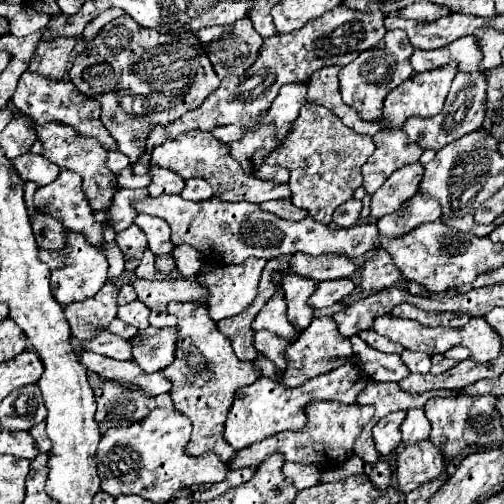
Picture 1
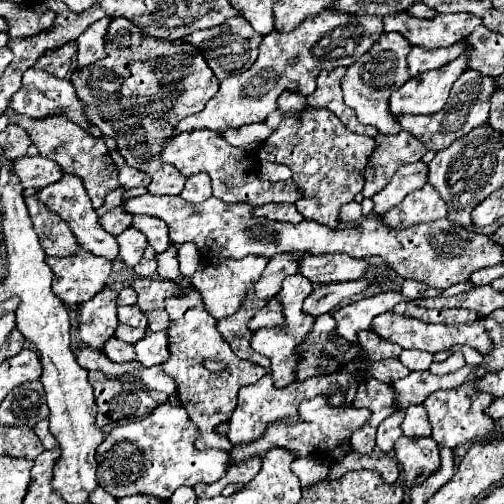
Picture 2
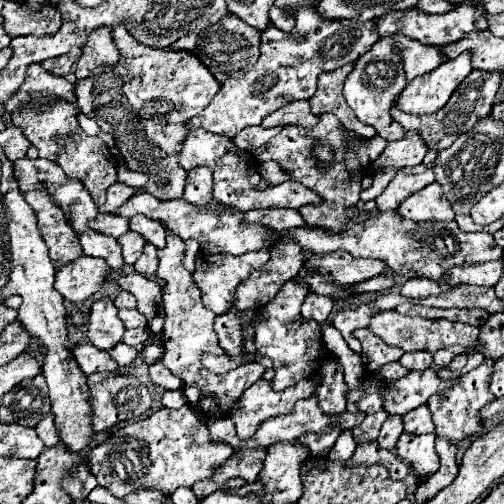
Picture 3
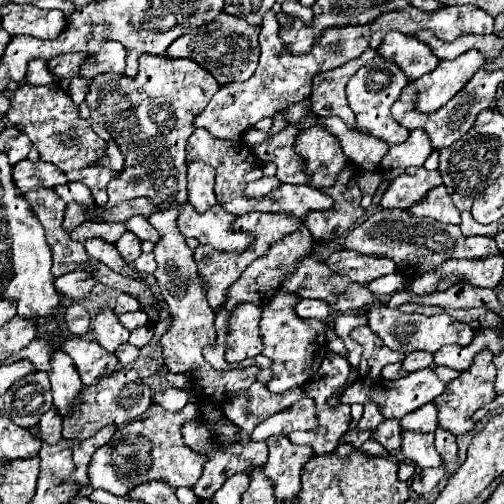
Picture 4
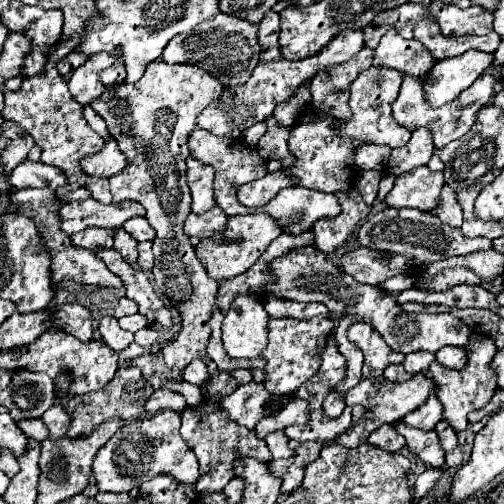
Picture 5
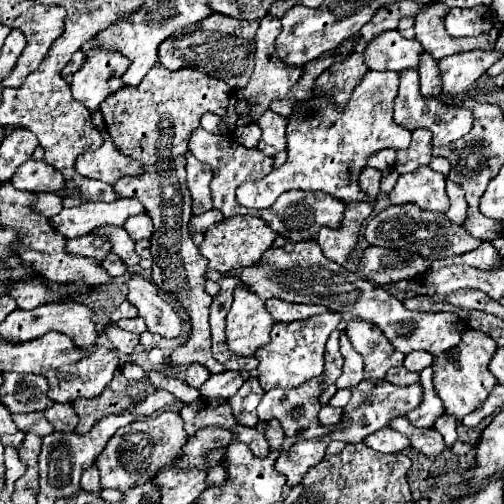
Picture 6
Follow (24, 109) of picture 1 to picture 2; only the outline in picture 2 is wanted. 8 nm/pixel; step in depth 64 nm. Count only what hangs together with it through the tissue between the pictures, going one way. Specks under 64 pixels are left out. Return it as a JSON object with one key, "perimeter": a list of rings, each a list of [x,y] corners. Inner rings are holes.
{"perimeter":[[[28,68],[24,72],[24,78],[22,78],[22,88],[12,96],[10,104],[8,104],[16,114],[28,114],[28,116],[52,116],[56,112],[64,112],[64,116],[68,116],[72,122],[76,124],[82,124],[82,128],[86,130],[88,128],[88,120],[84,116],[84,106],[80,104],[74,88],[72,88],[72,82],[66,80],[66,78],[56,78],[56,76],[50,76],[48,72],[44,70],[36,70],[36,68]]]}

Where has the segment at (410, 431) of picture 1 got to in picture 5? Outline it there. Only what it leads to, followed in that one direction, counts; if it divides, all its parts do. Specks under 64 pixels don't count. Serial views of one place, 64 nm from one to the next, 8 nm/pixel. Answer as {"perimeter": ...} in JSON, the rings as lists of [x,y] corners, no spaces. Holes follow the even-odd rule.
{"perimeter":[[[430,394],[428,400],[420,408],[416,408],[408,416],[404,416],[404,422],[408,426],[420,428],[420,430],[434,430],[434,426],[440,420],[442,420],[442,406],[440,406],[440,400],[436,398],[436,394]]]}

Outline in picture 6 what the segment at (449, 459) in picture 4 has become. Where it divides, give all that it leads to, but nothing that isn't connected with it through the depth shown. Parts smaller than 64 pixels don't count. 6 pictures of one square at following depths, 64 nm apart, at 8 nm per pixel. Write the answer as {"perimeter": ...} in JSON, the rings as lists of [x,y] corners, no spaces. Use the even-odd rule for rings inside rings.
{"perimeter":[[[448,414],[440,416],[440,418],[434,422],[434,428],[442,434],[446,446],[452,446],[452,444],[456,442],[456,426],[458,426],[456,418],[454,418],[454,416],[448,416]]]}

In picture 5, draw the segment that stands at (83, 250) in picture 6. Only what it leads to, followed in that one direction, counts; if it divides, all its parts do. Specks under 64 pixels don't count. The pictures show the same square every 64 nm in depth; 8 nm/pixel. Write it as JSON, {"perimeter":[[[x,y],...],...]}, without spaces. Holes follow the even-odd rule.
{"perimeter":[[[86,228],[86,232],[78,232],[76,236],[70,236],[70,240],[76,248],[86,248],[90,252],[96,252],[98,246],[112,248],[114,230],[110,230],[110,228]]]}

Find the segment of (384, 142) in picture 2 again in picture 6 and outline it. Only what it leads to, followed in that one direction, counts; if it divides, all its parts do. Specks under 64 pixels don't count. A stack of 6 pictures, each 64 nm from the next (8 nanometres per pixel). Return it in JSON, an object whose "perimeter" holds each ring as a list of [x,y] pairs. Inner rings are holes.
{"perimeter":[[[422,128],[414,130],[410,148],[398,150],[394,170],[398,174],[406,174],[420,166],[430,164],[430,160],[432,160],[432,140],[430,138],[432,138],[432,134],[428,134],[426,130],[422,130]]]}

